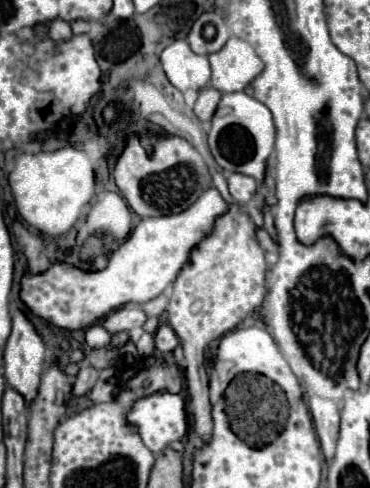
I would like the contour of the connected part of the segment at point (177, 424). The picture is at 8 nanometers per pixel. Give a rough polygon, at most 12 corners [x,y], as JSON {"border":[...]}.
{"border":[[159,392],[135,402],[127,420],[161,452],[183,440],[183,396]]}

